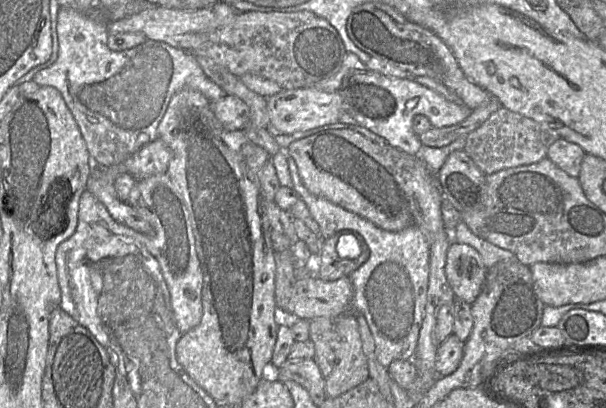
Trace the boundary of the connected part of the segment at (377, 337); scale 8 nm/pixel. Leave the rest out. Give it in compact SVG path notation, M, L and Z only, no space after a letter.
M287 150L286 157L293 188L319 225L322 239L336 232L350 231L361 236L368 247L369 257L350 274L353 286L351 310L366 319L375 343L376 360L387 371L394 360L412 360L418 345L428 291L430 245L427 237L415 225L397 232L383 230L369 220L313 195L304 186L296 163Z

